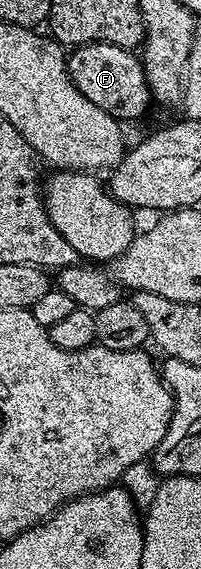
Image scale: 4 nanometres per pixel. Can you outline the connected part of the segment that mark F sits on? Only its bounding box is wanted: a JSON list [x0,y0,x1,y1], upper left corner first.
[66,44,152,122]

